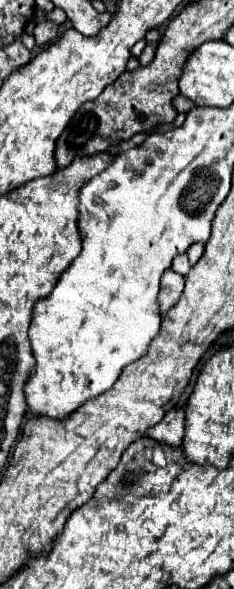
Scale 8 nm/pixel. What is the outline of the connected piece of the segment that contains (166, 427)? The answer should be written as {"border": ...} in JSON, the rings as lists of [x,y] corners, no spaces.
{"border":[[[173,408],[169,410],[163,420],[153,426],[147,436],[151,440],[155,440],[157,444],[165,444],[165,446],[181,446],[183,440],[183,432],[185,432],[185,412],[181,408]]]}

